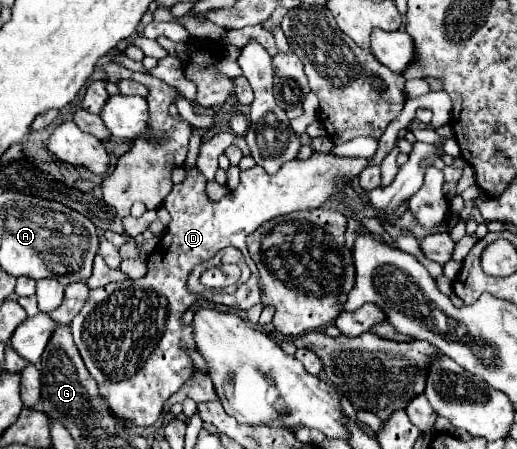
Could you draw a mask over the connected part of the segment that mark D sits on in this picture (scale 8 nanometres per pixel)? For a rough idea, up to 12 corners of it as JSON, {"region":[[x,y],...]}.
{"region":[[366,158],[260,166],[218,202],[192,170],[146,276],[90,290],[70,322],[110,408],[152,426],[194,370],[196,264],[322,206]]}

